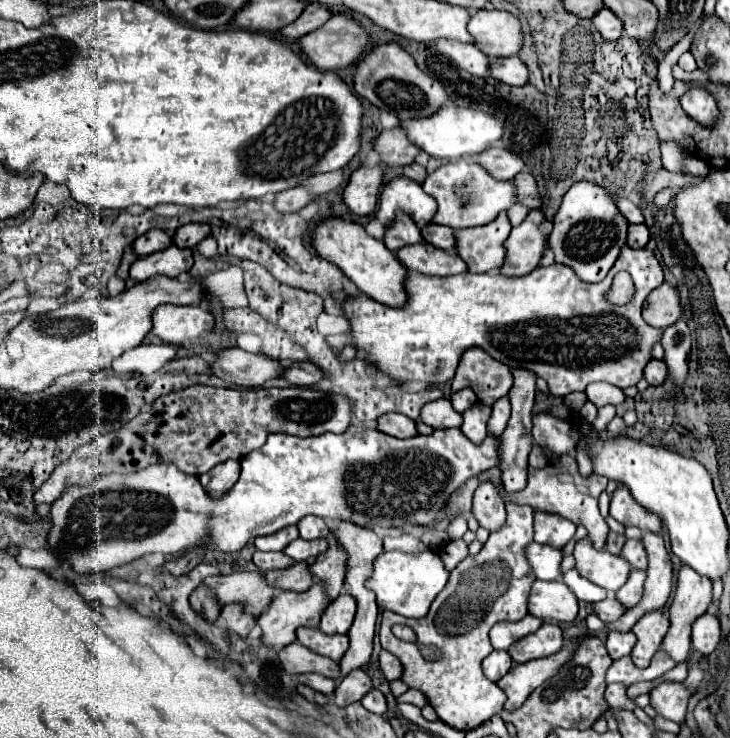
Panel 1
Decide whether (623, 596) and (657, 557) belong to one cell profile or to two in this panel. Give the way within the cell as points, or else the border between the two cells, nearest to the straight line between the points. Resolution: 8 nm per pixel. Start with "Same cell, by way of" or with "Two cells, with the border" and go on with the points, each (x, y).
Two cells, with the border (627, 610), (634, 608), (641, 601), (644, 592), (645, 580), (647, 577), (647, 570)

